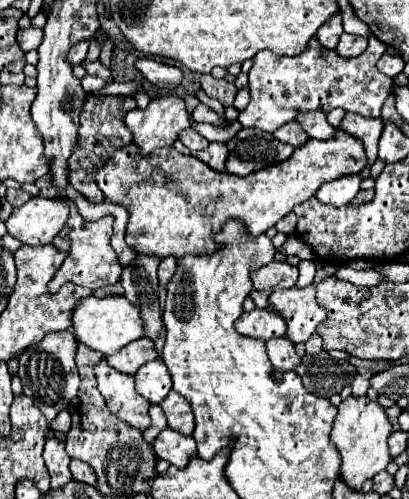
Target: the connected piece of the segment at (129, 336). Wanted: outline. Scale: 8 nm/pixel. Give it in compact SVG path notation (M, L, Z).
M123 295L113 297L85 297L73 311L73 327L77 341L85 343L87 347L93 347L95 351L101 351L105 357L117 353L125 345L129 345L135 339L143 337L143 319L139 315L139 309L129 303Z

